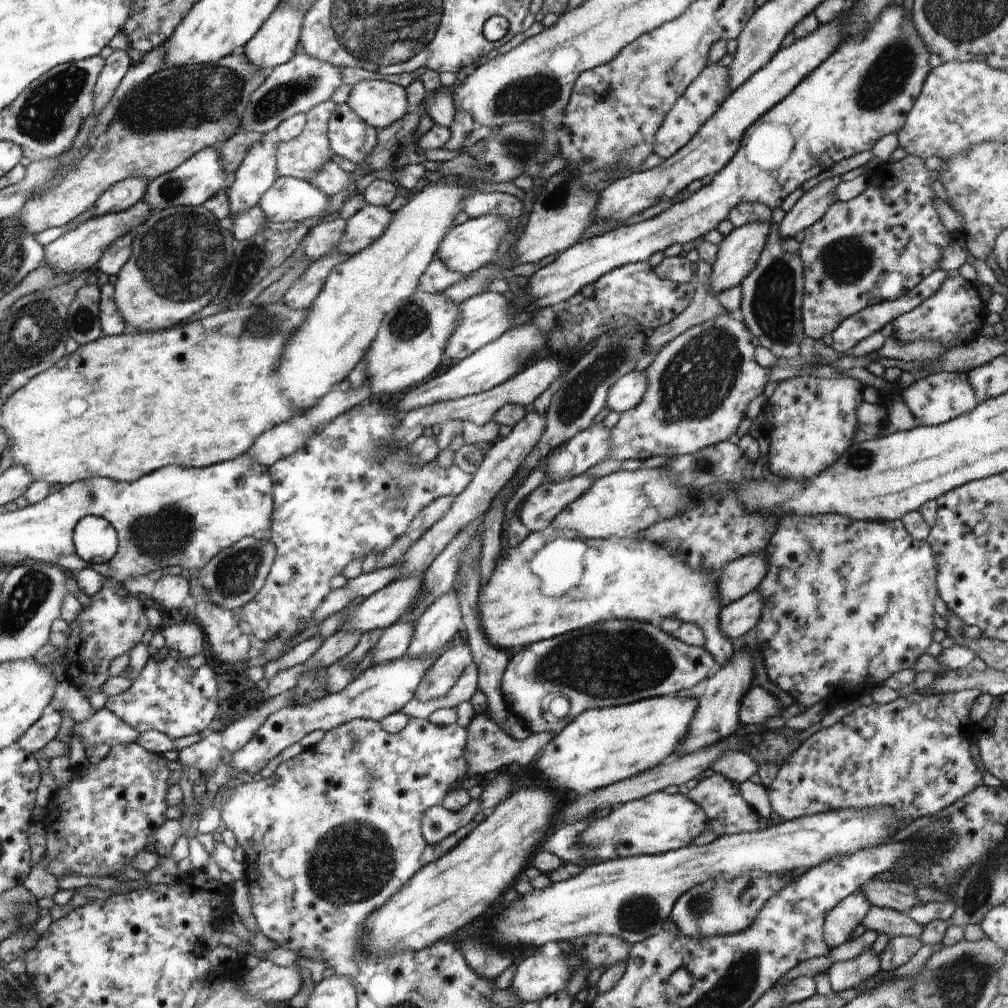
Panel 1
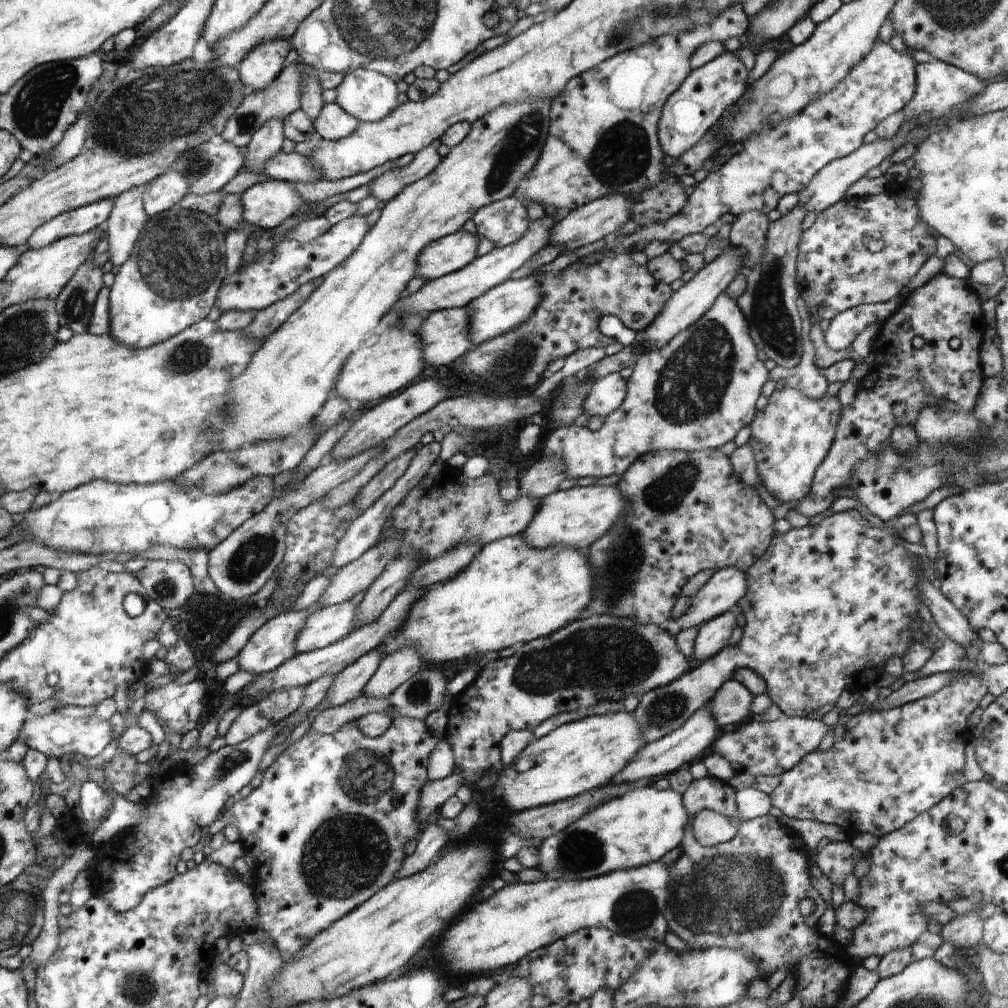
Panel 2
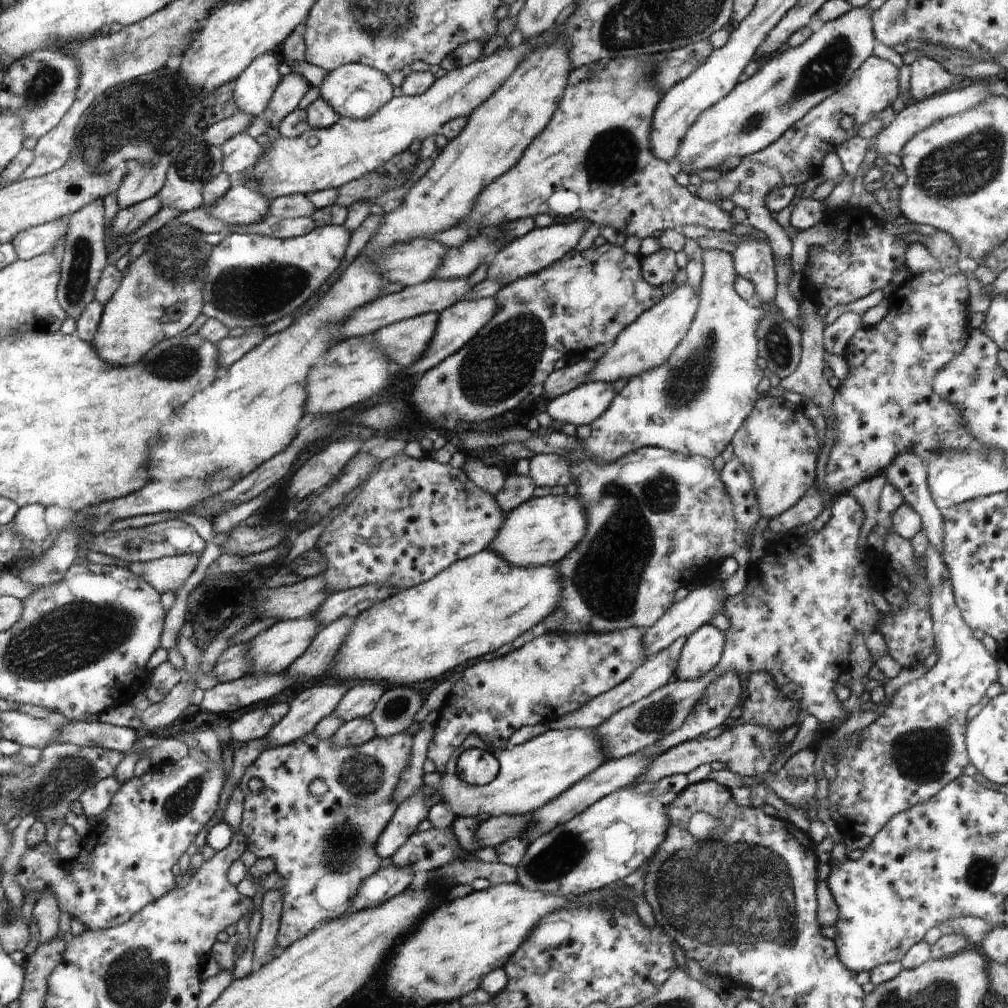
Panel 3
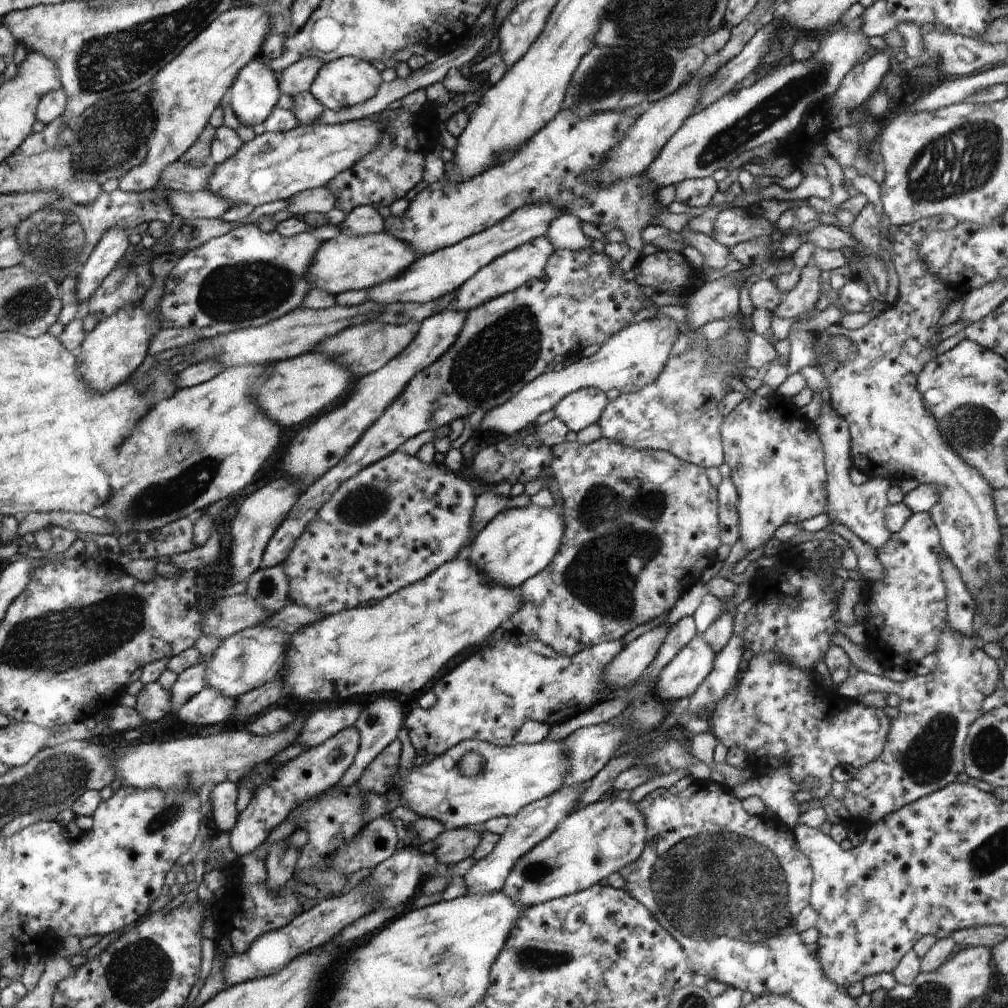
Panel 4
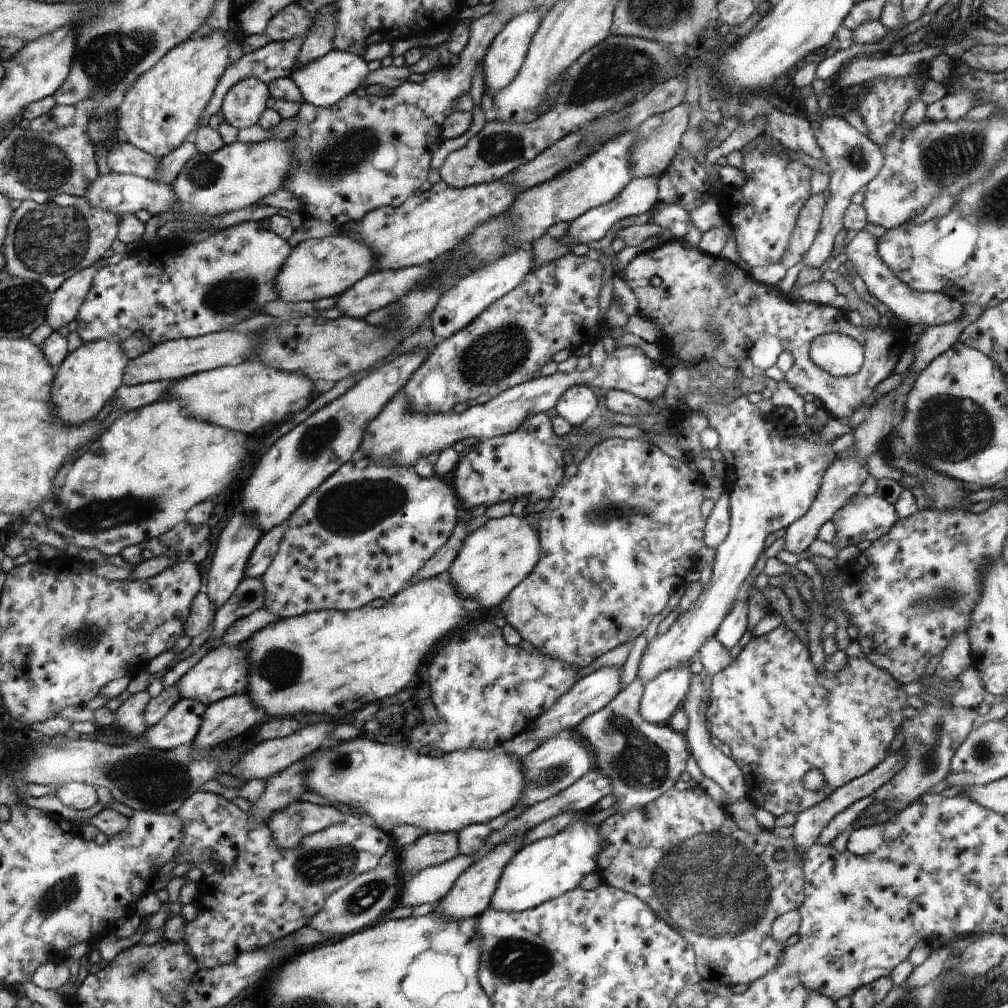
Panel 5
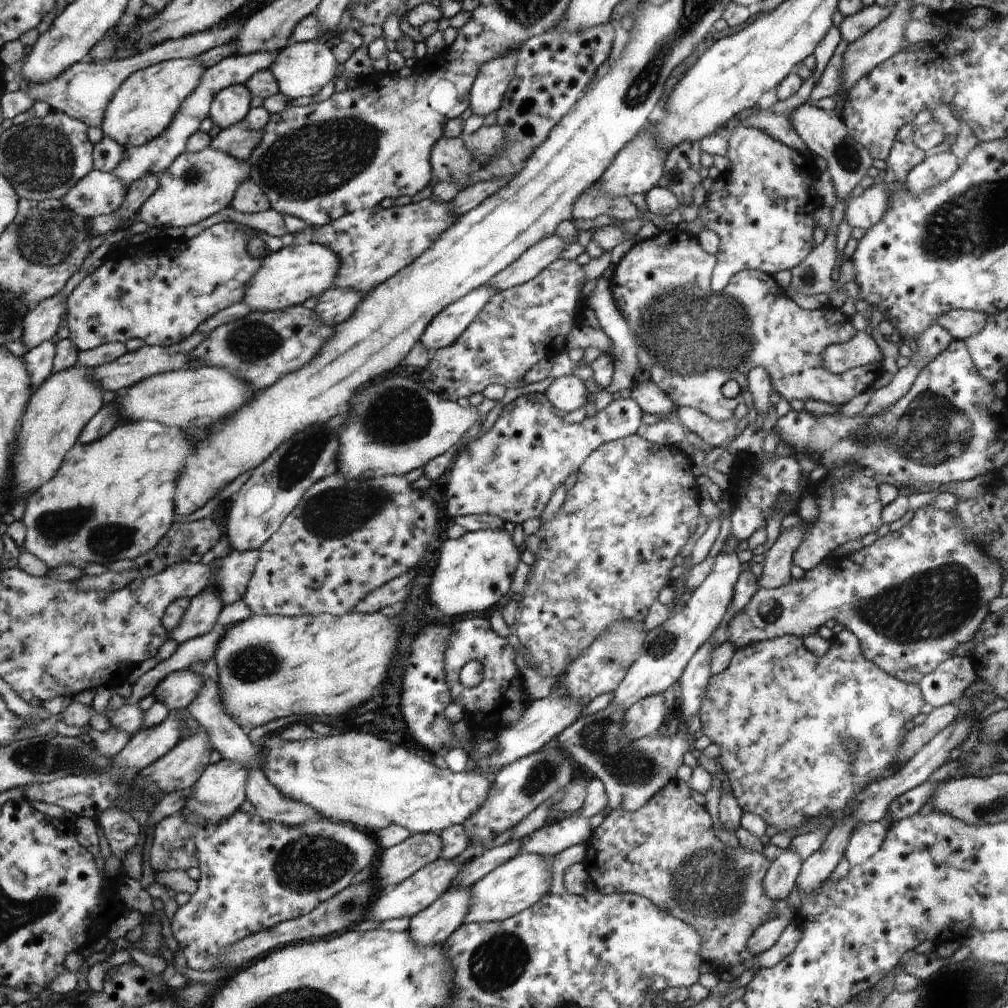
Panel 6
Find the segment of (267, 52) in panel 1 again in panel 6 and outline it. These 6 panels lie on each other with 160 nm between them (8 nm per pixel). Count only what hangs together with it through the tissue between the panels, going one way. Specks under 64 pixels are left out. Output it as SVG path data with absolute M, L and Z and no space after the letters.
M246 84L223 88L214 95L208 120L212 120L211 125L216 125L221 129L240 123L251 110L252 98Z

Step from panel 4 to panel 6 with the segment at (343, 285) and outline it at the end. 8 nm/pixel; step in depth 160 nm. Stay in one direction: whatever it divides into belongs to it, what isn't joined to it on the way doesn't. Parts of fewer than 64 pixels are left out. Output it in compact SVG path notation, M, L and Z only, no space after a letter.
M293 242L262 258L261 267L248 282L241 302L252 311L263 313L295 307L332 287L338 272L339 257L331 248L312 242Z

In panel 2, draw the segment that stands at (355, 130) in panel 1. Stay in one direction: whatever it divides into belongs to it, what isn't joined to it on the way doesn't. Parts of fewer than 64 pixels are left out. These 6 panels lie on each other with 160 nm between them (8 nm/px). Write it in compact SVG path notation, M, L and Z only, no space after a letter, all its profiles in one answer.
M324 103L323 110L313 120L316 136L326 140L338 140L357 128L357 118L346 114L336 103Z

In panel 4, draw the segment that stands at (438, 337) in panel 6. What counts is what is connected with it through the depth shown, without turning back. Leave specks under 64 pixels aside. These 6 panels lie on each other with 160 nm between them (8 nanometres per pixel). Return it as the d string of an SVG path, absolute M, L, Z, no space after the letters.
M544 236L533 240L531 243L523 244L522 247L515 248L514 251L507 252L506 255L499 256L498 259L494 259L487 267L480 270L478 274L468 279L458 289L459 291L456 291L456 296L451 301L452 309L455 311L472 311L492 299L515 291L517 287L522 287L531 279L540 278L546 270L547 260L553 250L550 241Z

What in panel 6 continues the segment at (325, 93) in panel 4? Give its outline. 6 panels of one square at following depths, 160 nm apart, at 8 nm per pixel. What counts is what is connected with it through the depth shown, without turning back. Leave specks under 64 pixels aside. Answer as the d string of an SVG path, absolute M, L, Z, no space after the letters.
M312 40L304 42L291 42L275 56L270 72L274 75L279 86L279 92L289 100L304 101L307 96L314 96L325 84L334 78L338 62L330 50L330 42L325 40Z

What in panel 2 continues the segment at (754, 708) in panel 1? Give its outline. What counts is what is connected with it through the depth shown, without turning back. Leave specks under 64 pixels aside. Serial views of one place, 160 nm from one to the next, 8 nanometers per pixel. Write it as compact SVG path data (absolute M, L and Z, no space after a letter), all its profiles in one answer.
M736 679L727 680L707 703L711 719L718 728L738 726L749 714L754 696Z

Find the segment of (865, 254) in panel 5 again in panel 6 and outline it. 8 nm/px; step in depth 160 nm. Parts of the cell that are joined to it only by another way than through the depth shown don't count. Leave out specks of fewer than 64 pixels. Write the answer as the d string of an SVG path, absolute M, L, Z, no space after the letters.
M952 309L936 319L934 324L940 325L944 331L950 333L954 340L967 341L984 328L986 317L987 314L981 312Z

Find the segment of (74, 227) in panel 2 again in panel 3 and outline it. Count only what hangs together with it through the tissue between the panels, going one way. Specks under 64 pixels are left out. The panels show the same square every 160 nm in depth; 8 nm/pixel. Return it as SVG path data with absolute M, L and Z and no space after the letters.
M68 218L50 221L43 225L28 227L12 239L12 246L20 260L28 260L48 252L60 236L67 233Z

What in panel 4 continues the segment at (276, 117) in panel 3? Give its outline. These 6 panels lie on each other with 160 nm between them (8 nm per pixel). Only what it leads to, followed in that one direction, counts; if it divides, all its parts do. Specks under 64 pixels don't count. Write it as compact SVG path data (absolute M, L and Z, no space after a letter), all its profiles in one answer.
M303 56L280 76L280 90L292 98L295 94L308 91L323 64L321 58Z

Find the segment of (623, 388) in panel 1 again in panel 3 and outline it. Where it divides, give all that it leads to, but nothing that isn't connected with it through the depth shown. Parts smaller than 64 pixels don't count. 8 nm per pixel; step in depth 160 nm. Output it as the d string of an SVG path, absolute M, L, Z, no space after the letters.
M582 382L571 391L550 400L546 412L553 421L570 422L577 427L592 424L611 405L615 396L612 383Z

